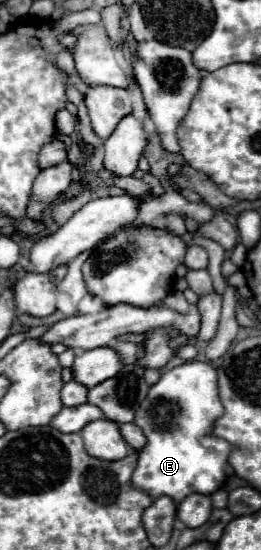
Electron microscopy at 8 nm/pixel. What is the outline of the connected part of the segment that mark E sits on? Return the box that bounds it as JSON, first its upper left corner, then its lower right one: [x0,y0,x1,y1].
[132,360,232,502]

